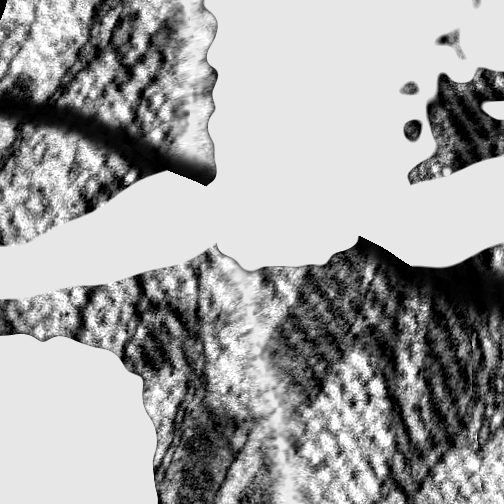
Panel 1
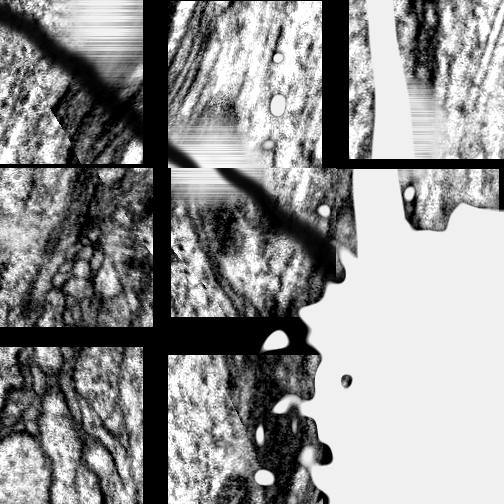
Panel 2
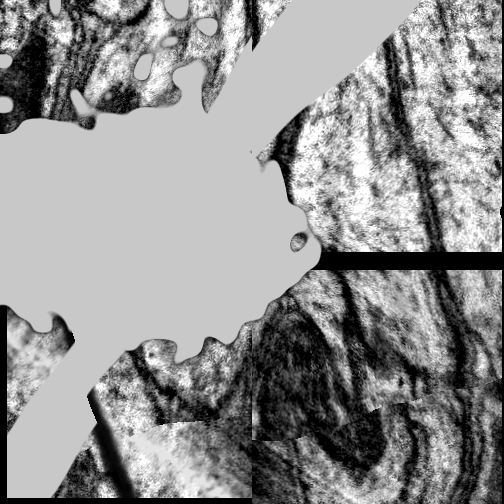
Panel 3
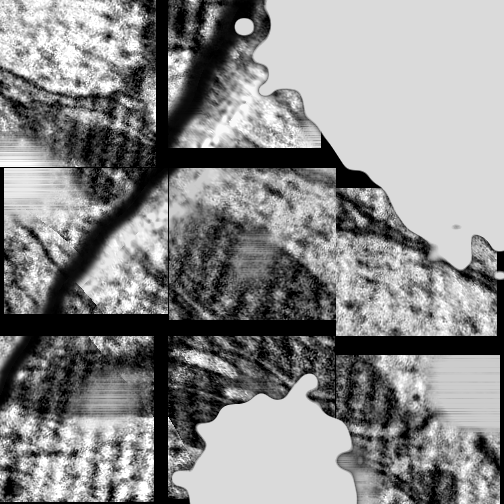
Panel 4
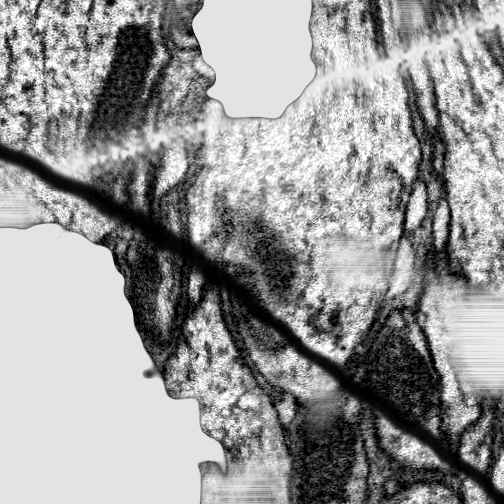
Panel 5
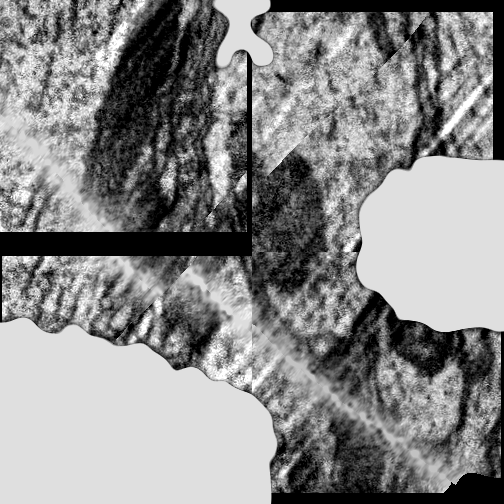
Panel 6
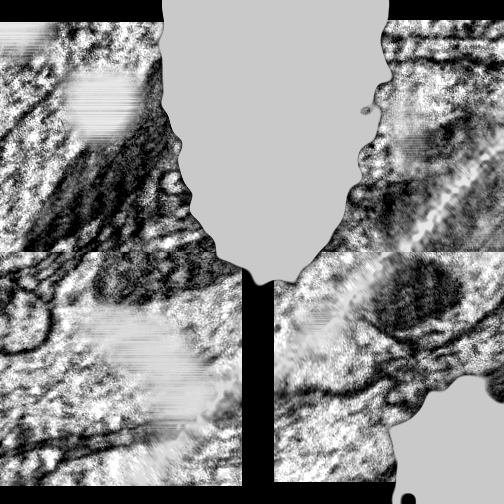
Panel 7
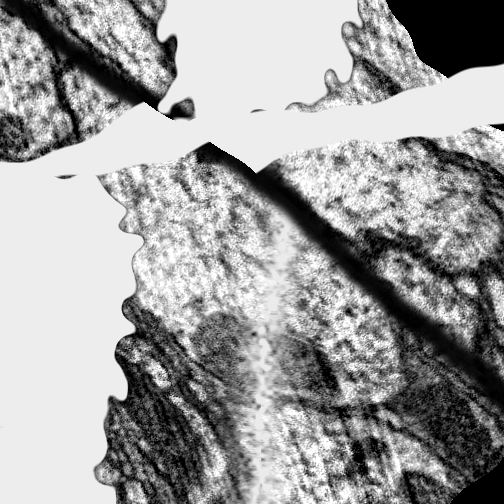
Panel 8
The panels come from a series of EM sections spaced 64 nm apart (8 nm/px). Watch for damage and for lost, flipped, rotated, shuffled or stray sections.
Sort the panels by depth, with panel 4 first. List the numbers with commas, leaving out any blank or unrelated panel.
4, 7, 3, 2, 6, 5, 8, 1

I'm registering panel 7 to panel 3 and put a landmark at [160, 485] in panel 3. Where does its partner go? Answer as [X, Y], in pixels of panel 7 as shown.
[408, 106]

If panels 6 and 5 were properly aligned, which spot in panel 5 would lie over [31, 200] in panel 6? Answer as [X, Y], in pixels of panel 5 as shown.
[33, 189]

